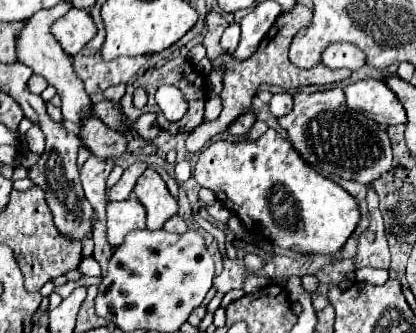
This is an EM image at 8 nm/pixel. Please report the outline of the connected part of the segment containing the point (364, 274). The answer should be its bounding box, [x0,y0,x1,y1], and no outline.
[356,268,388,284]

